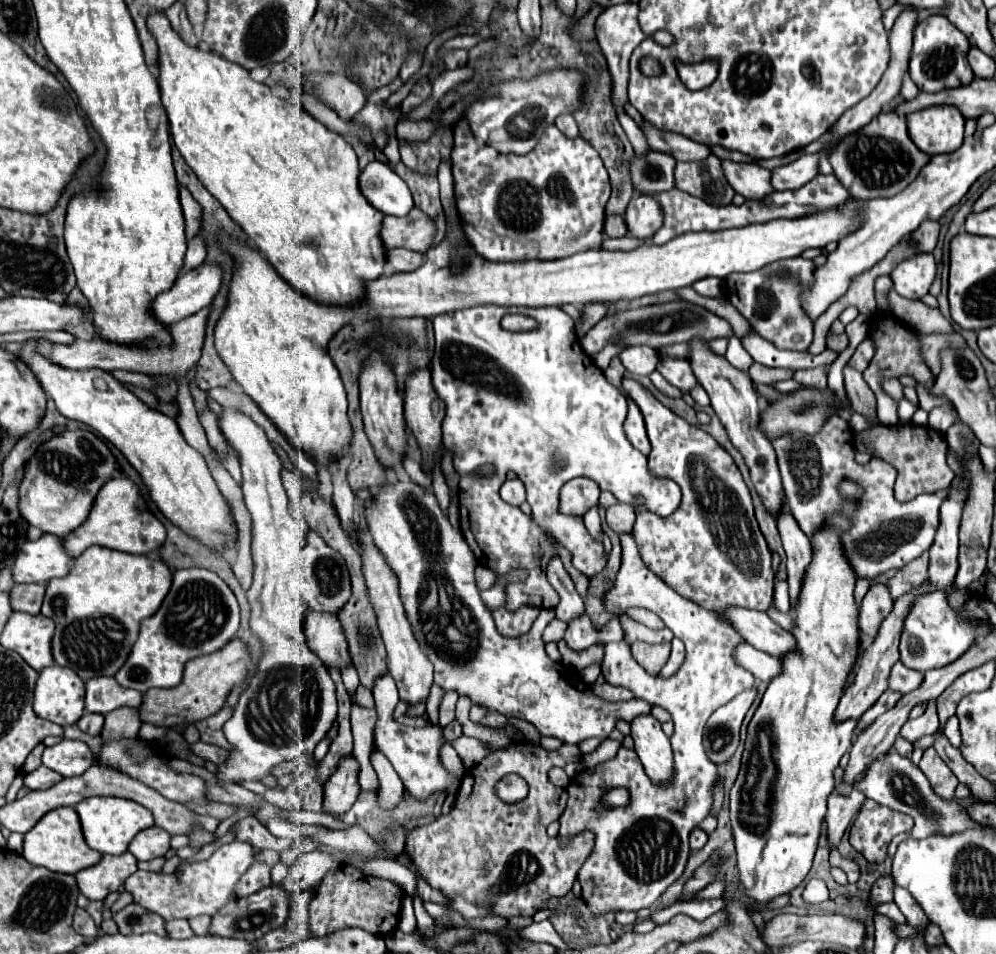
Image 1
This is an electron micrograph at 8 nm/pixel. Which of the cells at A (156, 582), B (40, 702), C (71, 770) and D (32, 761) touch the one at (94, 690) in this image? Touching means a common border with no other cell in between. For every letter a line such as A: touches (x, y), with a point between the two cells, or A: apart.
A: touches (99, 676)
B: touches (84, 697)
C: apart
D: apart

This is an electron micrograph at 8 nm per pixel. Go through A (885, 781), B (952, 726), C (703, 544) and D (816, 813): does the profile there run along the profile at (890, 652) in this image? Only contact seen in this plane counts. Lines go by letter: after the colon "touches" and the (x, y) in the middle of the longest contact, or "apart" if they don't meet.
A: apart
B: apart
C: apart
D: touches (836, 708)

